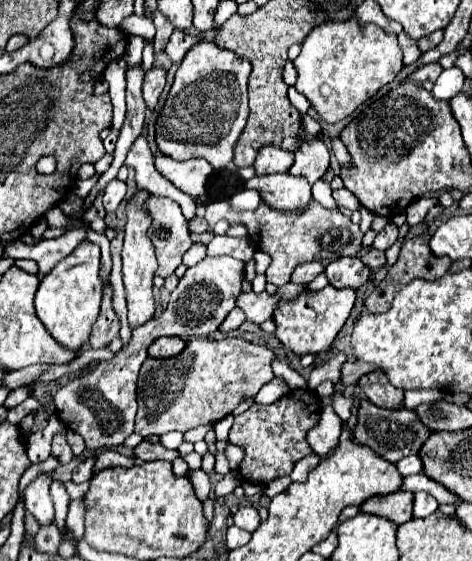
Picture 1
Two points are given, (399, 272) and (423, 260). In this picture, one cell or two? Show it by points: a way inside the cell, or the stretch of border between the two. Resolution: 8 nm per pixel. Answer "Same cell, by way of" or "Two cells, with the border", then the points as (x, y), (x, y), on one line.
Same cell, by way of (409, 277)

